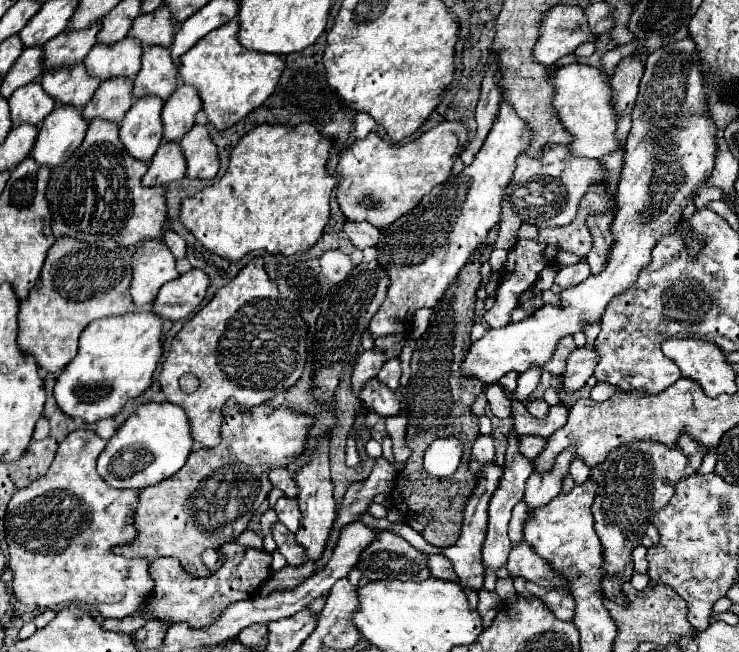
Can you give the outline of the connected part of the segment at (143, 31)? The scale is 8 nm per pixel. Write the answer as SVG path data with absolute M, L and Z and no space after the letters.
M165 6L157 8L155 12L141 14L135 18L135 24L129 32L131 38L139 38L143 46L163 46L169 48L173 44L173 36L177 30L177 22L173 20L171 12Z

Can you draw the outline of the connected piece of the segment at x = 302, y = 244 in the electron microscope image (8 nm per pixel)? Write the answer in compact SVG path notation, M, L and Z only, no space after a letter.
M261 124L245 134L231 152L229 170L215 184L199 190L195 196L185 198L181 204L181 222L193 232L193 236L213 254L231 262L241 260L255 250L267 250L269 254L295 254L309 250L329 220L329 196L335 186L335 178L327 172L329 140L325 140L313 124L297 124L293 128Z

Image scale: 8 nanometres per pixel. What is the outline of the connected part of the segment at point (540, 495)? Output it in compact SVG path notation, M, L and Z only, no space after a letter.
M563 452L563 456L559 456L559 460L555 462L555 472L547 472L543 476L533 472L529 476L523 498L529 514L551 502L561 492L561 478L569 470L569 464L571 464L571 452Z

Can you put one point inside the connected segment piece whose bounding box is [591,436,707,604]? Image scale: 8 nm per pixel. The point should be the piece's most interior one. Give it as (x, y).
(638, 480)

